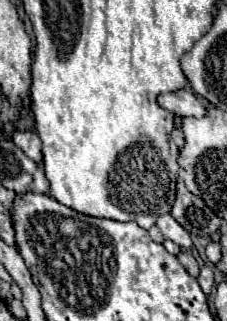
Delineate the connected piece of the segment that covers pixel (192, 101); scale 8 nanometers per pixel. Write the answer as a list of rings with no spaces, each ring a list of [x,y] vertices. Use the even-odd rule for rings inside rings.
[[[190,89],[162,93],[162,95],[158,95],[158,103],[160,103],[160,107],[164,107],[166,111],[170,111],[172,115],[178,115],[178,117],[190,117],[190,115],[202,117],[202,115],[206,115],[204,105],[196,99],[194,91],[190,91]]]

